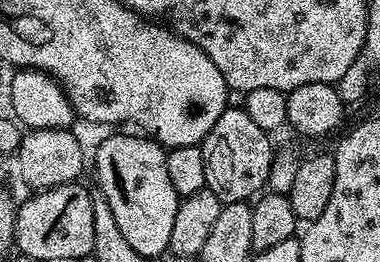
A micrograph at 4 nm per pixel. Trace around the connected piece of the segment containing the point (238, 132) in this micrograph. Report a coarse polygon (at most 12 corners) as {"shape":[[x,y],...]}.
{"shape":[[245,109],[205,137],[208,189],[222,204],[266,189],[275,143]]}

